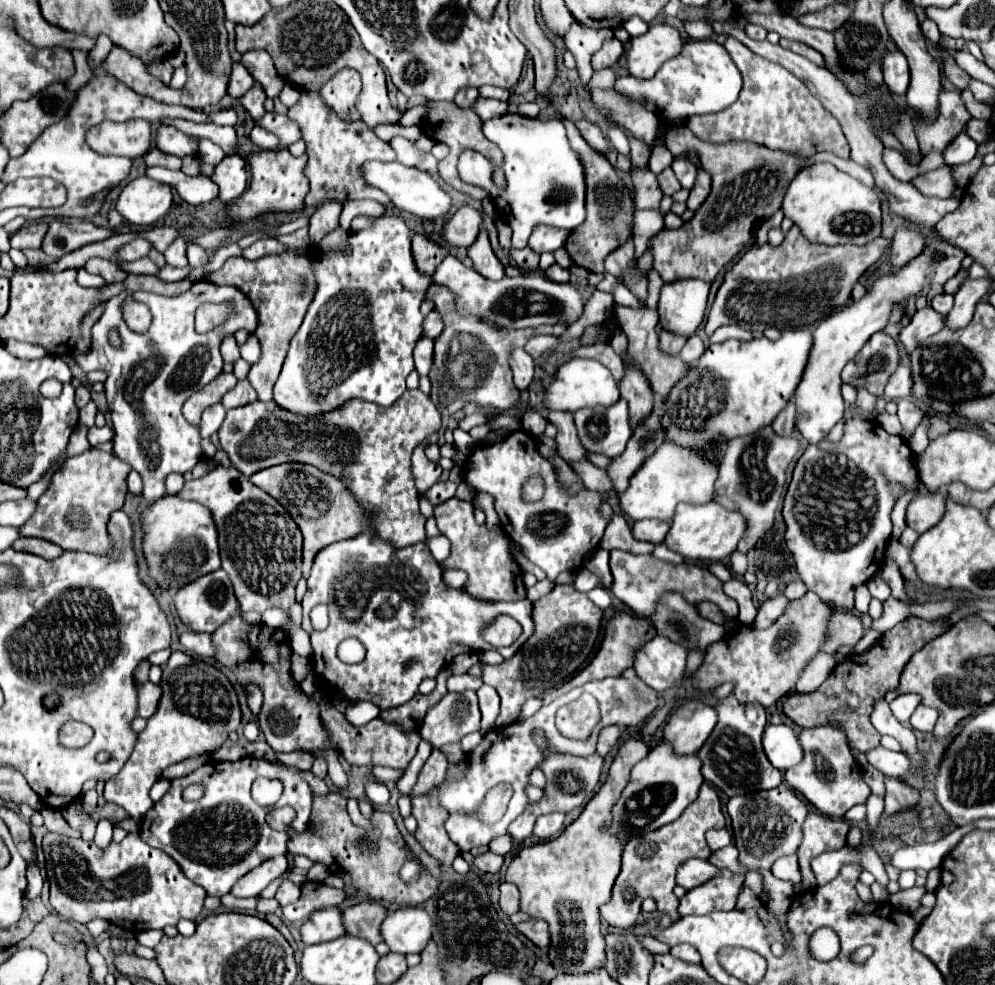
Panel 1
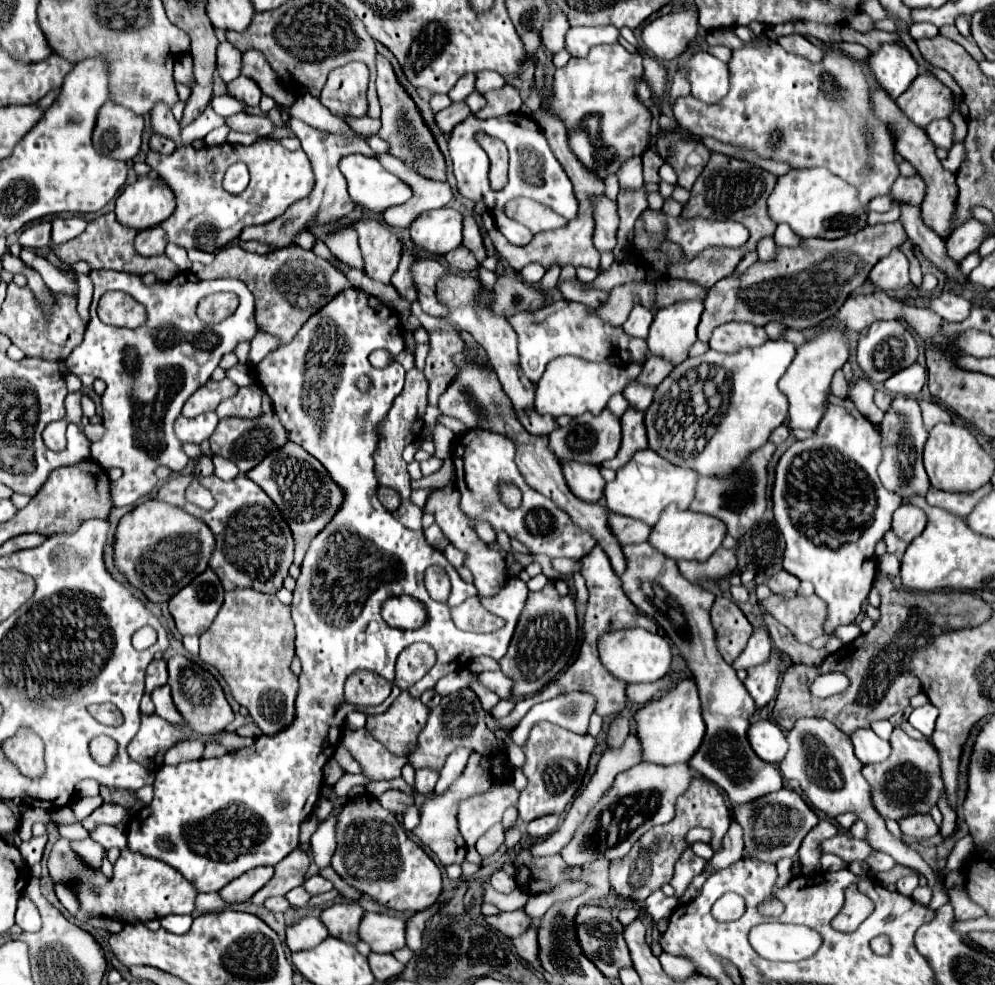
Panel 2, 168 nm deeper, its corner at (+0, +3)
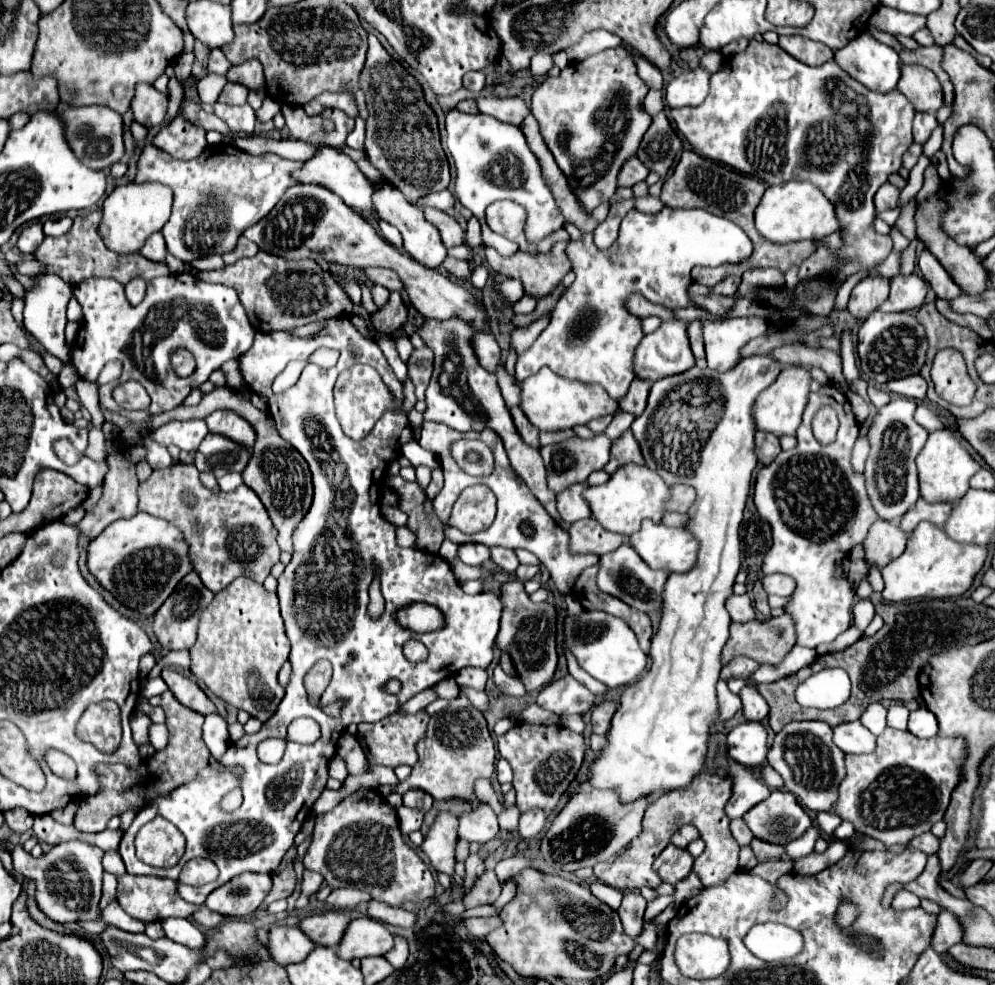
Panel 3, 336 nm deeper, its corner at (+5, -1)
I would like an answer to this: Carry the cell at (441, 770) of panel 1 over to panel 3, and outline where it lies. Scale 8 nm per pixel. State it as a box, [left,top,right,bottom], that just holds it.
[404,788,432,810]

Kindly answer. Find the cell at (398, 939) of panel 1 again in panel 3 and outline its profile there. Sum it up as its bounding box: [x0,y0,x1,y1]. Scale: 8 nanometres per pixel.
[336,916,394,960]

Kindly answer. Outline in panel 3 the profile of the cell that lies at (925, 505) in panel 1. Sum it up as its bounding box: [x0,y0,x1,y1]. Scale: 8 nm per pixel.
[864,520,908,568]

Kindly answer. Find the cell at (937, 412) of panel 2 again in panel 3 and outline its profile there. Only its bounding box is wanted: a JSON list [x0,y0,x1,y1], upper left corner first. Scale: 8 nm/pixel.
[914,402,944,432]

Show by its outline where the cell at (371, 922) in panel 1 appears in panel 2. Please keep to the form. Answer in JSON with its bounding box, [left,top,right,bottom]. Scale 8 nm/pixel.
[321,902,365,944]

